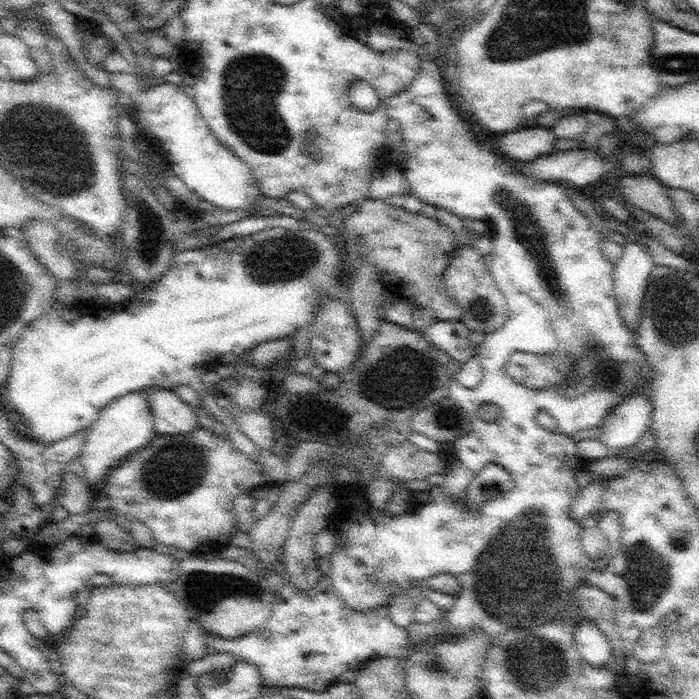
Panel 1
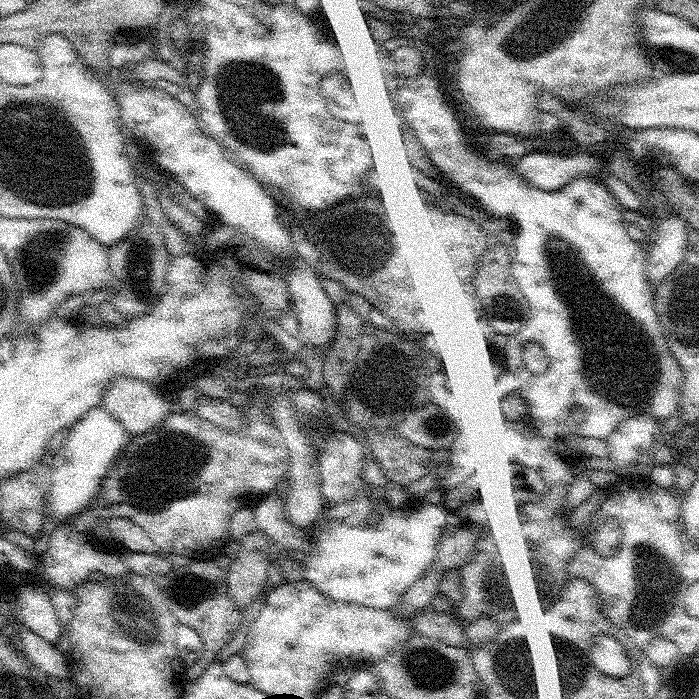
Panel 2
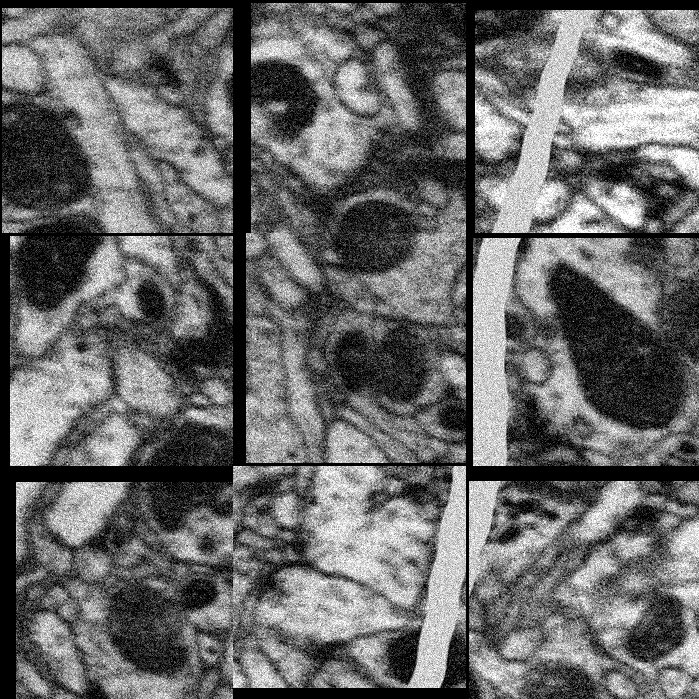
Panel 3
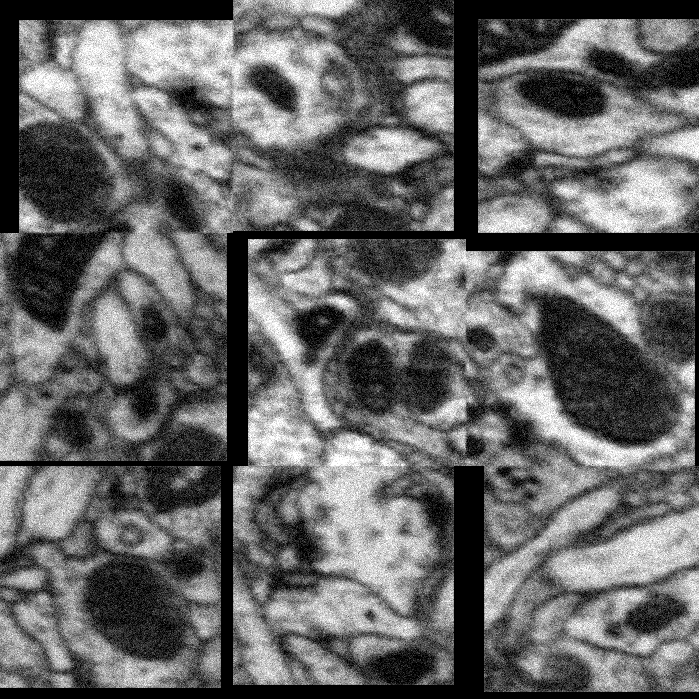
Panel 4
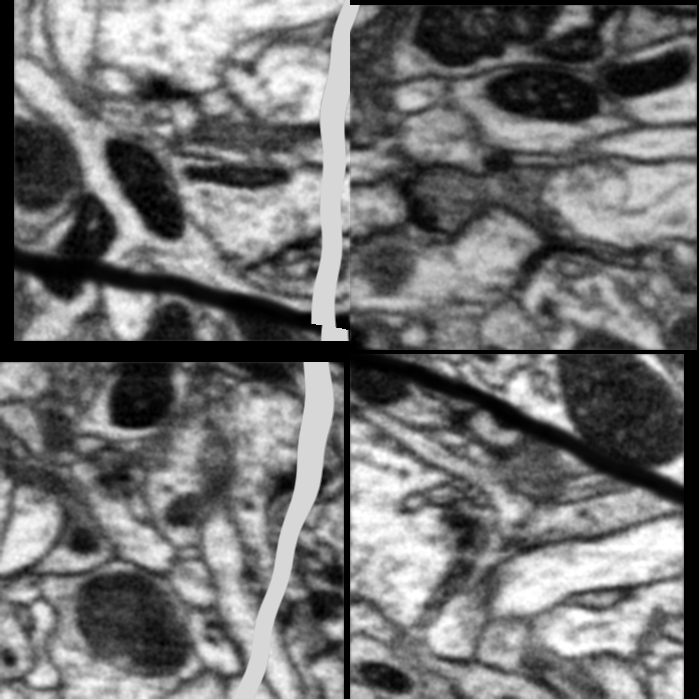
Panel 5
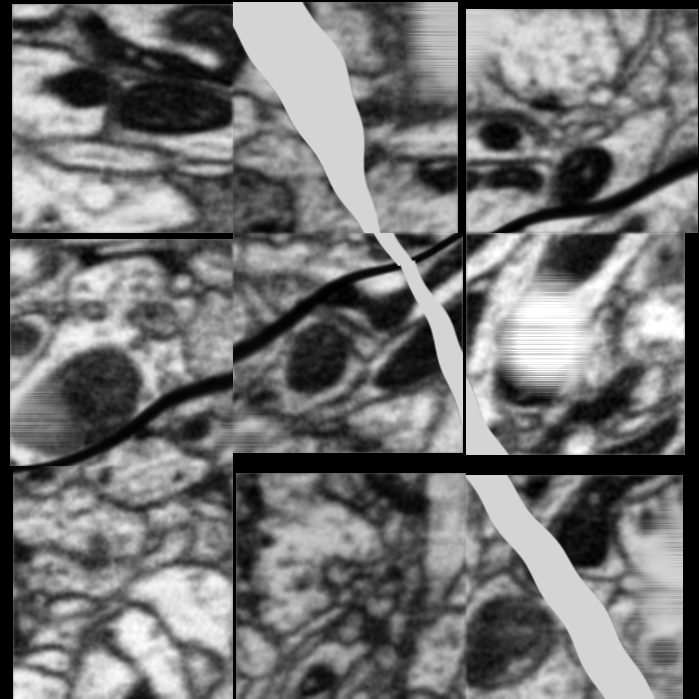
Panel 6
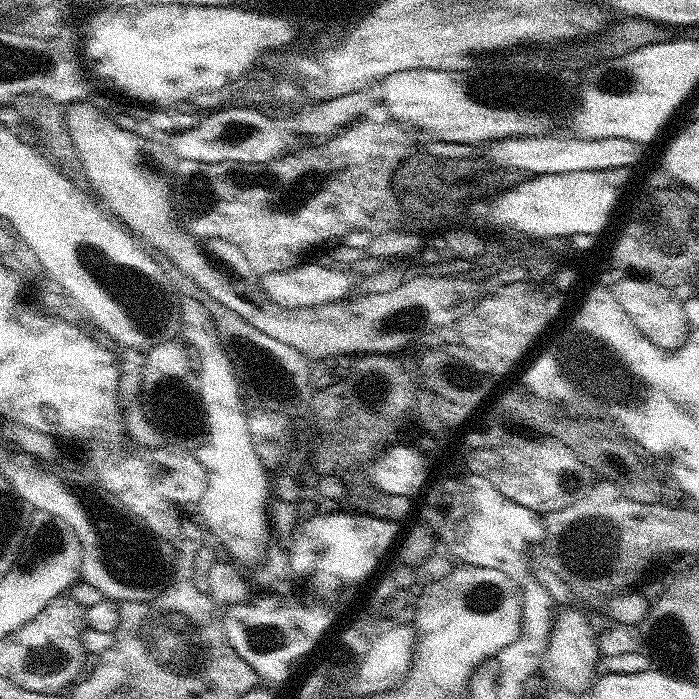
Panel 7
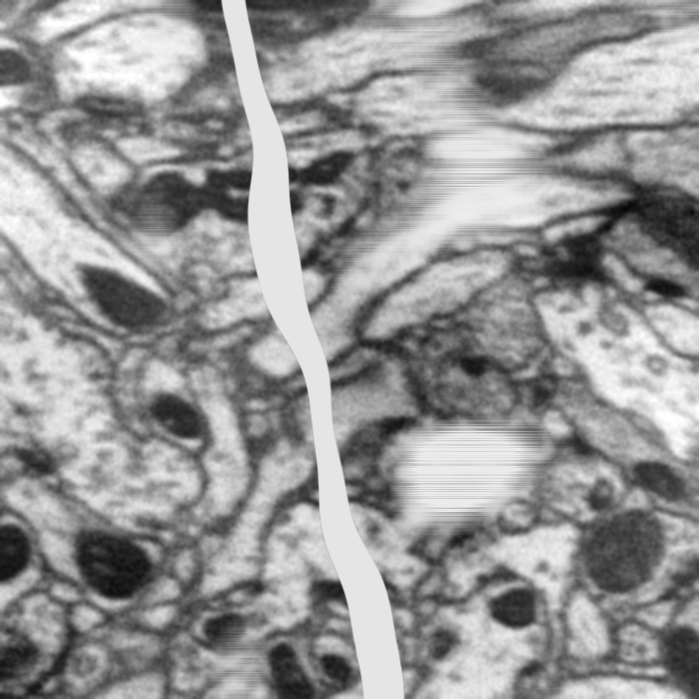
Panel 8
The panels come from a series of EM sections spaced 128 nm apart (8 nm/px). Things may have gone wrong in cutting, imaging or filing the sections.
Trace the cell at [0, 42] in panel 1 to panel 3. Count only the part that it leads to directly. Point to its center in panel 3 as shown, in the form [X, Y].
[17, 67]

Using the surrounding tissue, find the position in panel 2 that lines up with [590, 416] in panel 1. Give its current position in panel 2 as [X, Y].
[602, 413]

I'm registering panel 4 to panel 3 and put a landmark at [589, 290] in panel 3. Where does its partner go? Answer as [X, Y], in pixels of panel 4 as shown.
[566, 300]

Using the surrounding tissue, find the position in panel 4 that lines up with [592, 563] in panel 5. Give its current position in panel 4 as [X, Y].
[592, 569]

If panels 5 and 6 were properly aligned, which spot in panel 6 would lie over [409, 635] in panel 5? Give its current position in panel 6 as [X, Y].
[277, 646]

